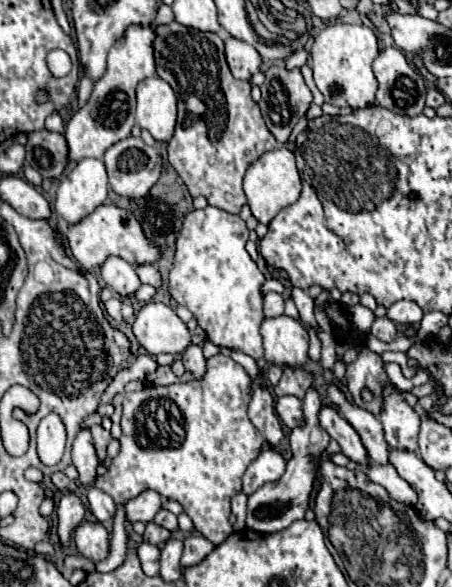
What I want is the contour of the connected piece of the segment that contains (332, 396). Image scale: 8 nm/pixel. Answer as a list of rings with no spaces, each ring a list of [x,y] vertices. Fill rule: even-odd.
[[[330,385],[328,387],[328,397],[326,401],[330,405],[336,405],[340,409],[340,415],[344,419],[348,419],[348,423],[358,431],[360,439],[362,439],[362,445],[366,447],[366,453],[368,453],[368,459],[370,461],[376,461],[380,465],[386,465],[388,463],[388,453],[390,453],[390,447],[384,439],[384,431],[382,431],[382,423],[376,415],[360,409],[358,405],[350,403],[344,395],[344,391],[340,389],[340,385]]]

